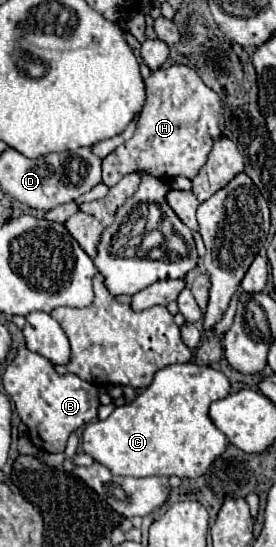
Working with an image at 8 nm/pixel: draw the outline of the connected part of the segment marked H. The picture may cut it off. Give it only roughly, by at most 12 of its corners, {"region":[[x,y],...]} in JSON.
{"region":[[195,68],[145,78],[131,140],[103,158],[103,184],[145,170],[193,178],[221,98]]}

